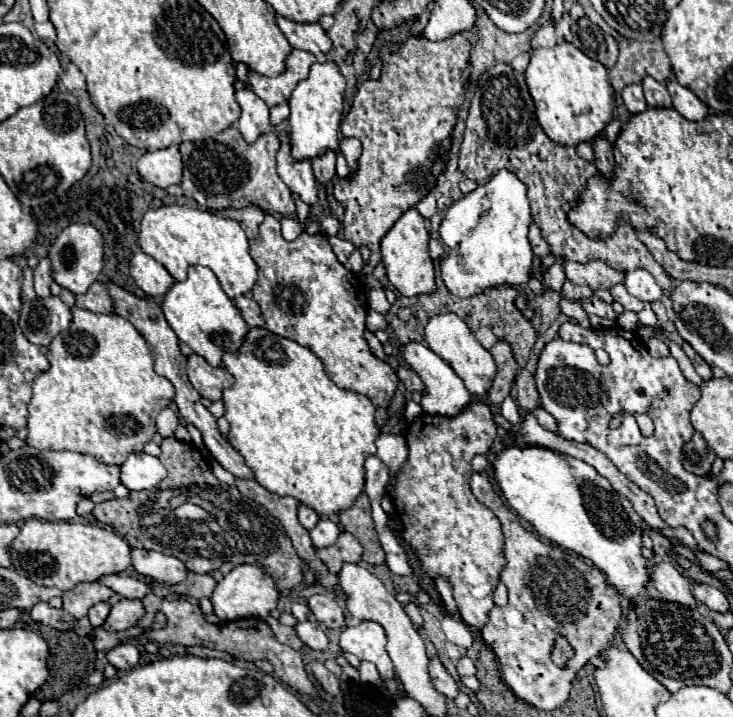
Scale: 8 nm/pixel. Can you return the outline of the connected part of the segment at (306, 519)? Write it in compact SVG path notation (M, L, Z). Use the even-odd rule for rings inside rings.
M299 505L299 523L305 529L313 529L317 525L317 521L319 521L319 515L313 509L309 509L305 505Z

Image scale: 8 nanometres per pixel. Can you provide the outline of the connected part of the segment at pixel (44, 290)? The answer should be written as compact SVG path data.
M49 257L39 261L37 269L33 271L33 277L35 277L35 293L37 293L37 297L47 299L51 295L49 285L53 283L53 269L51 269L51 259Z

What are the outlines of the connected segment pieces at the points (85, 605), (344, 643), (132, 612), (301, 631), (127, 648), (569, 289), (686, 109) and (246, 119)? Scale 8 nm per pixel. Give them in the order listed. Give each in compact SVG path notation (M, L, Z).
M97 581L93 583L79 583L69 591L63 591L63 611L75 617L75 621L87 617L89 607L93 607L99 601L109 601L113 591L105 585L99 585Z
M363 621L355 627L345 627L341 631L341 649L357 655L361 661L375 663L381 679L395 677L391 657L385 651L387 637L379 623Z
M121 599L119 603L115 603L111 607L109 617L103 623L103 629L109 633L117 633L117 631L125 631L129 627L133 627L141 617L143 617L143 605L139 599Z
M303 621L303 623L297 623L295 625L295 631L299 635L299 639L311 647L311 649L317 649L317 651L325 651L329 641L327 641L327 635L325 631L319 627L319 623L315 621Z
M121 643L107 651L107 661L121 671L129 671L139 663L139 649L133 643Z
M565 281L565 283L563 283L561 293L563 293L567 299L583 299L583 297L593 295L589 287L579 287L579 285L573 285L571 281Z
M671 81L671 83L667 85L667 89L669 89L669 93L671 93L673 107L675 107L683 117L687 117L689 121L703 121L703 119L707 117L709 107L707 107L703 101L699 101L699 97L697 97L691 89L679 85L677 81Z
M249 89L237 91L237 103L241 105L241 117L237 121L237 129L247 143L253 143L257 141L259 135L271 129L269 107Z

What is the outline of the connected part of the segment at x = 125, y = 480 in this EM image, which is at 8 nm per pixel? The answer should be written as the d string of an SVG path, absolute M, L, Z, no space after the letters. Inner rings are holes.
M131 453L121 465L121 483L131 491L157 487L167 477L167 469L157 457L147 453Z

